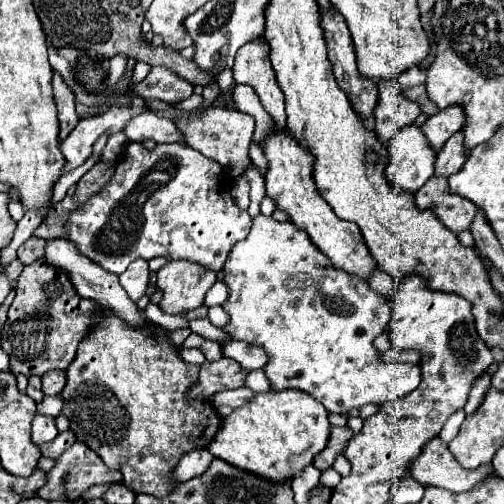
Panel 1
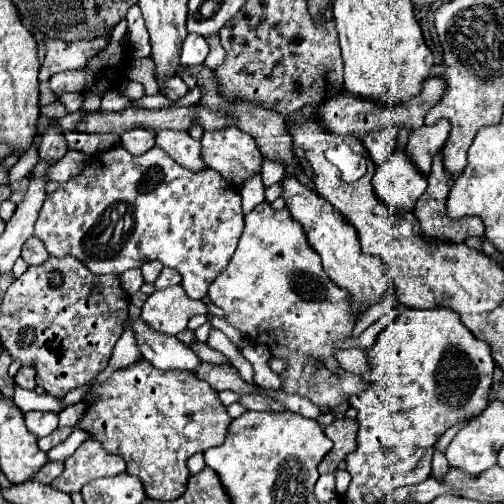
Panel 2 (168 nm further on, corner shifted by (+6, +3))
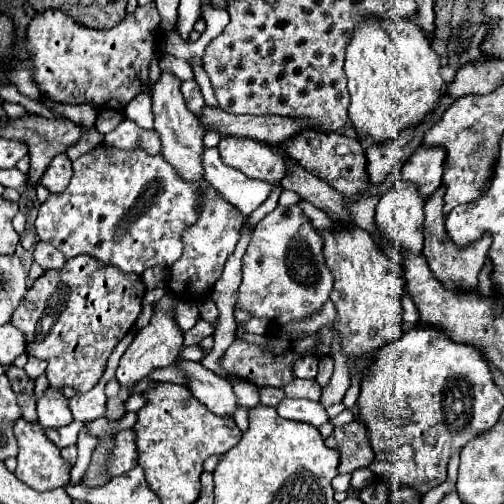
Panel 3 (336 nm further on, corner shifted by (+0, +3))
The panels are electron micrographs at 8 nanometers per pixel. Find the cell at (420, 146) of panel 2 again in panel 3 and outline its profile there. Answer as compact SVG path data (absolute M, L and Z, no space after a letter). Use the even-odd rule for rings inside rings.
M419 148L403 166L403 180L419 188L419 196L427 200L439 186L443 174L443 152L439 148Z

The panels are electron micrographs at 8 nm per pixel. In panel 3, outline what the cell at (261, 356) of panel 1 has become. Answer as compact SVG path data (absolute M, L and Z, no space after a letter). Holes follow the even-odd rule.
M303 356L295 362L295 376L305 380L315 380L317 376L317 364L319 360L315 356Z

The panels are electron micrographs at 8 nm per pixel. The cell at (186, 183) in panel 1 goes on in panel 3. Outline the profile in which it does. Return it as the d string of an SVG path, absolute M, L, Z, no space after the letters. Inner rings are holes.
M101 144L73 162L73 176L67 190L59 196L49 196L39 206L35 228L39 240L53 244L65 254L65 258L87 254L103 260L105 264L113 264L123 272L143 274L143 270L151 266L171 266L175 260L179 260L183 246L181 232L187 228L187 224L197 220L195 204L195 188L191 188L191 184L185 180L179 180L163 156L151 156L143 150L121 150Z

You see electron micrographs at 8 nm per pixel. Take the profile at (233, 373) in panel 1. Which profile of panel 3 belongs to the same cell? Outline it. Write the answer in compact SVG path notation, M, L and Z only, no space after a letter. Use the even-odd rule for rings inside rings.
M259 388L261 394L261 404L265 406L277 406L279 400L285 398L285 392L279 388Z

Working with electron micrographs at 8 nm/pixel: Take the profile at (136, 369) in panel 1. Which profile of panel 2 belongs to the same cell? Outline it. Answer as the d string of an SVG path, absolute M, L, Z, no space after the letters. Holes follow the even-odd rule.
M145 358L115 370L113 376L105 382L95 382L85 396L85 402L87 408L77 426L85 430L93 440L101 442L107 452L121 456L127 462L127 474L137 476L147 498L153 500L175 500L181 496L189 478L189 470L185 466L187 458L195 452L205 452L211 446L223 444L227 426L231 422L217 392L209 388L209 384L201 382L193 372L159 370L151 362L145 362Z

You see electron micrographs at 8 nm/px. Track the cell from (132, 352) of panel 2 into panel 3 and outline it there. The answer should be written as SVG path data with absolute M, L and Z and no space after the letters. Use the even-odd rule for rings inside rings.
M173 364L173 366L169 366L169 368L153 370L153 372L149 374L149 378L157 380L157 382L173 382L173 384L183 384L183 386L187 386L183 372L181 372L179 368L175 368L175 364Z

